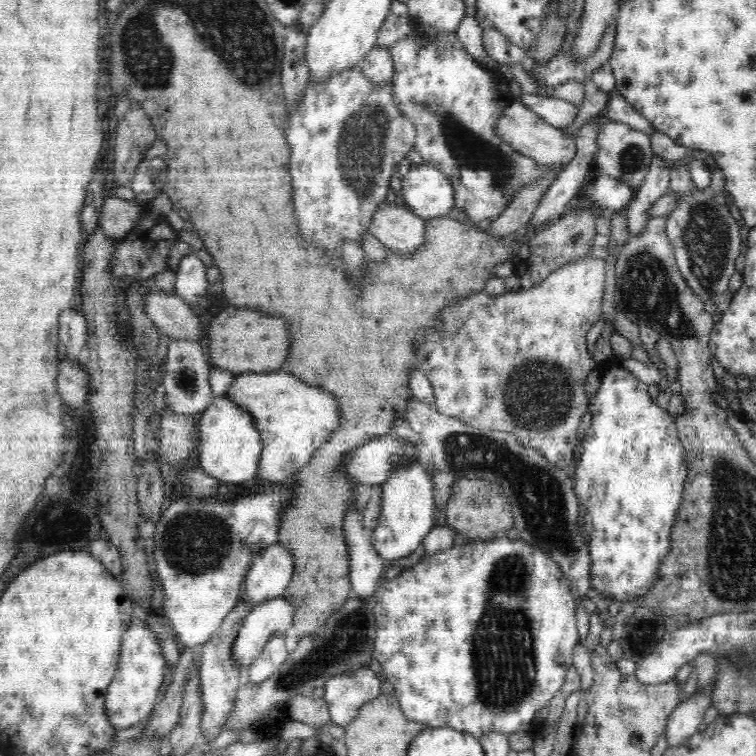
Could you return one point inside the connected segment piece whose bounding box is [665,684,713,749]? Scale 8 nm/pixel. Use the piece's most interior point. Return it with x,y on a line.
682,725

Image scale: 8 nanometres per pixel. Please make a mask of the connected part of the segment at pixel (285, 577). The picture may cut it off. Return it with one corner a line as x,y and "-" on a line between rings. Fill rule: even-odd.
280,544
257,554
249,564
241,587
241,598
252,606
280,597
294,576
294,556

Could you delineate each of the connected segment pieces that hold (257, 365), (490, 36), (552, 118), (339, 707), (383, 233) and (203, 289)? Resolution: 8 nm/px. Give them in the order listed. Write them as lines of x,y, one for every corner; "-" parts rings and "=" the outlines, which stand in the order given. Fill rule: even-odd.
228,308
220,312
216,320
208,325
206,336
210,347
210,360
218,369
235,374
274,372
284,364
290,348
286,320
282,316
270,316
256,310
=
495,28
483,30
482,44
485,53
496,63
510,65
510,67
530,64
526,49
508,42
508,39
=
522,92
519,100
559,129
568,128
578,114
578,106
564,99
=
377,667
360,668
327,679
323,699
327,702
331,722
342,727
349,725
364,704
380,695
381,681
=
382,202
376,210
370,233
374,235
389,252
407,256
416,252
424,244
425,219
416,215
403,203
=
196,252
182,258
175,273
175,292
184,303
194,305
200,302
201,297
207,292
209,280
207,280
207,268
199,260

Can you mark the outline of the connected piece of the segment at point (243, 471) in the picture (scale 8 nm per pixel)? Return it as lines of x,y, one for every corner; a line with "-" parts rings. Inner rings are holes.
216,397
208,408
197,417
196,432
199,437
195,463
206,474
222,481
250,482
258,472
262,443
260,431
242,407
233,404
230,398

